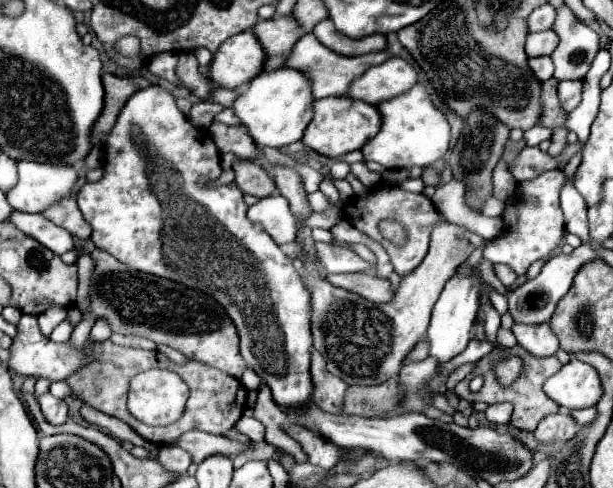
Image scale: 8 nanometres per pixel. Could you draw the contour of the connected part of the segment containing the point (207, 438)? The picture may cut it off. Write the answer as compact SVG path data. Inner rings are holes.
M189 431L185 433L179 443L179 447L183 447L185 451L191 453L193 461L199 463L211 455L227 455L227 457L235 457L239 453L245 453L251 443L241 443L229 437L217 437L211 433L201 433L201 431Z

